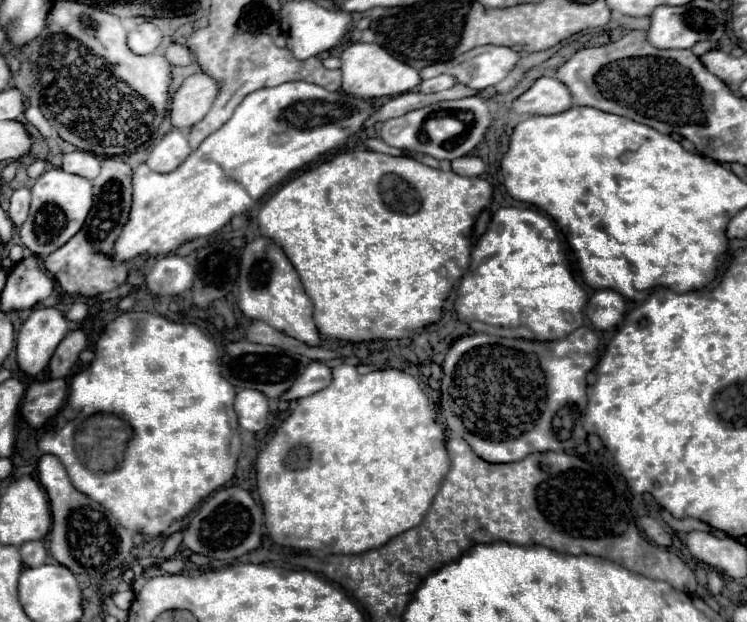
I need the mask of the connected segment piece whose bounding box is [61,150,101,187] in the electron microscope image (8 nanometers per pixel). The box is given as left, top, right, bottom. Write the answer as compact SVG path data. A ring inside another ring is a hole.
M75 150L75 152L63 156L61 168L67 170L67 172L71 172L71 174L87 178L91 182L92 187L92 180L99 174L99 168L101 168L101 158L95 156L95 154L91 154L91 152Z

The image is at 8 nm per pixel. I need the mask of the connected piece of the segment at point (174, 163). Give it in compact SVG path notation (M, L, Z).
M171 130L165 134L151 150L147 158L147 166L159 174L173 172L187 156L191 154L191 148L187 144L187 136L181 130Z

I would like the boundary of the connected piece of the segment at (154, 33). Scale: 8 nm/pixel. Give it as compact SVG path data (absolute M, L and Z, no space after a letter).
M151 22L139 24L135 30L129 32L127 44L135 54L155 54L163 42L163 32L155 28Z

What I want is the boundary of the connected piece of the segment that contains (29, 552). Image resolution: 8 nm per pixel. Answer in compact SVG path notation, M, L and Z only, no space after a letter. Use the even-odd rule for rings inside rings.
M25 542L19 548L19 552L21 552L21 558L23 558L25 566L41 566L41 564L45 564L47 550L45 550L43 542Z

